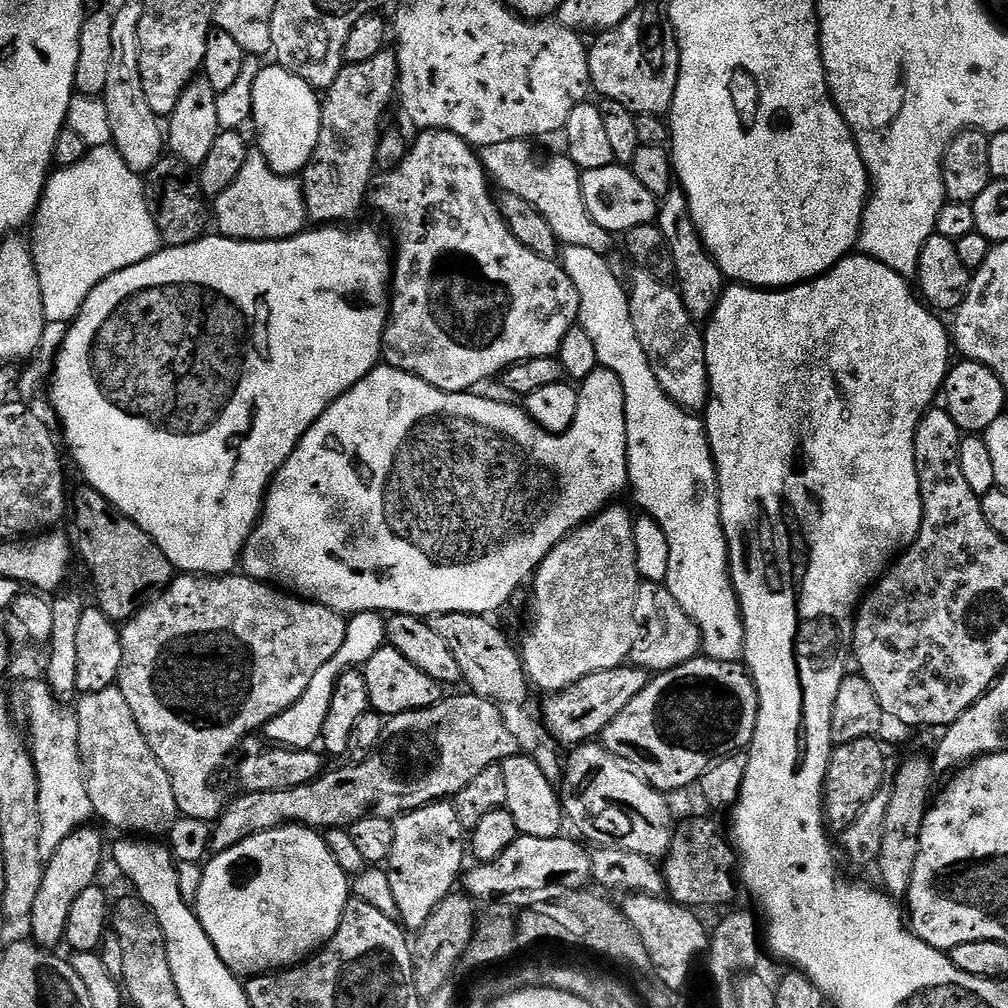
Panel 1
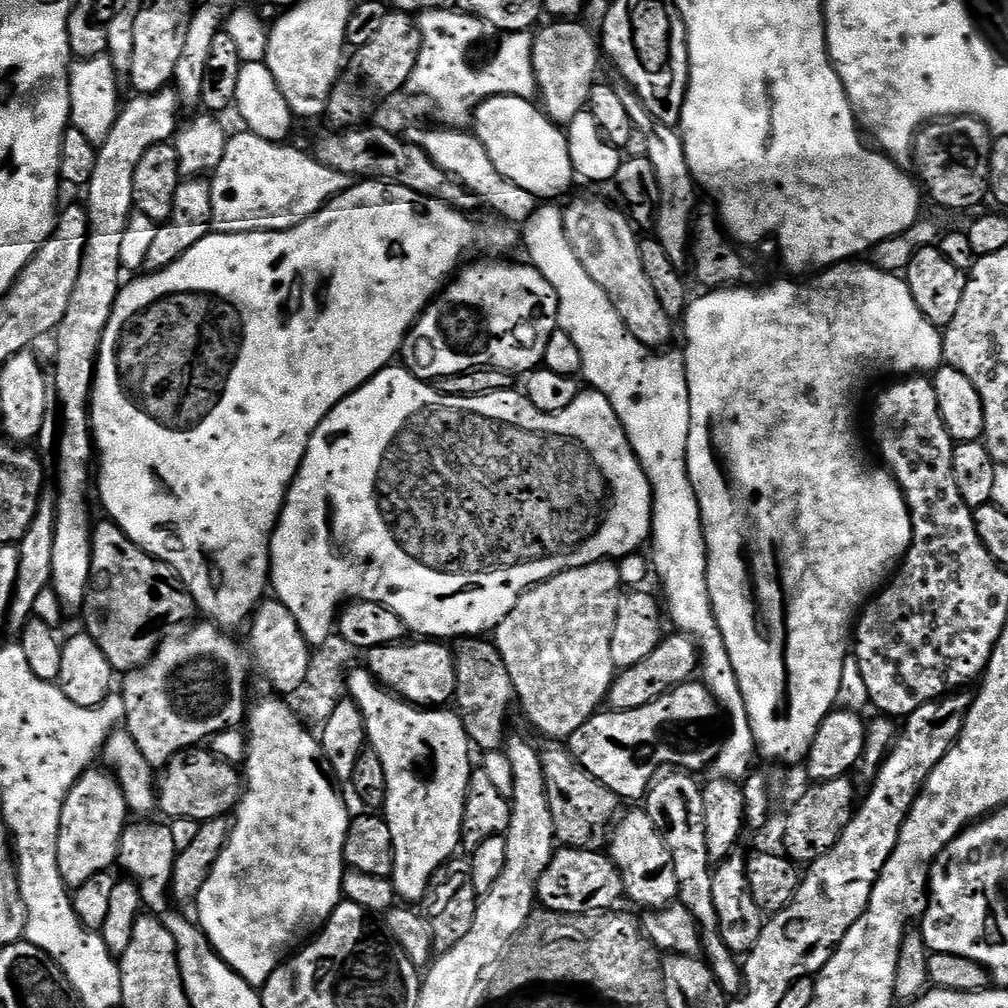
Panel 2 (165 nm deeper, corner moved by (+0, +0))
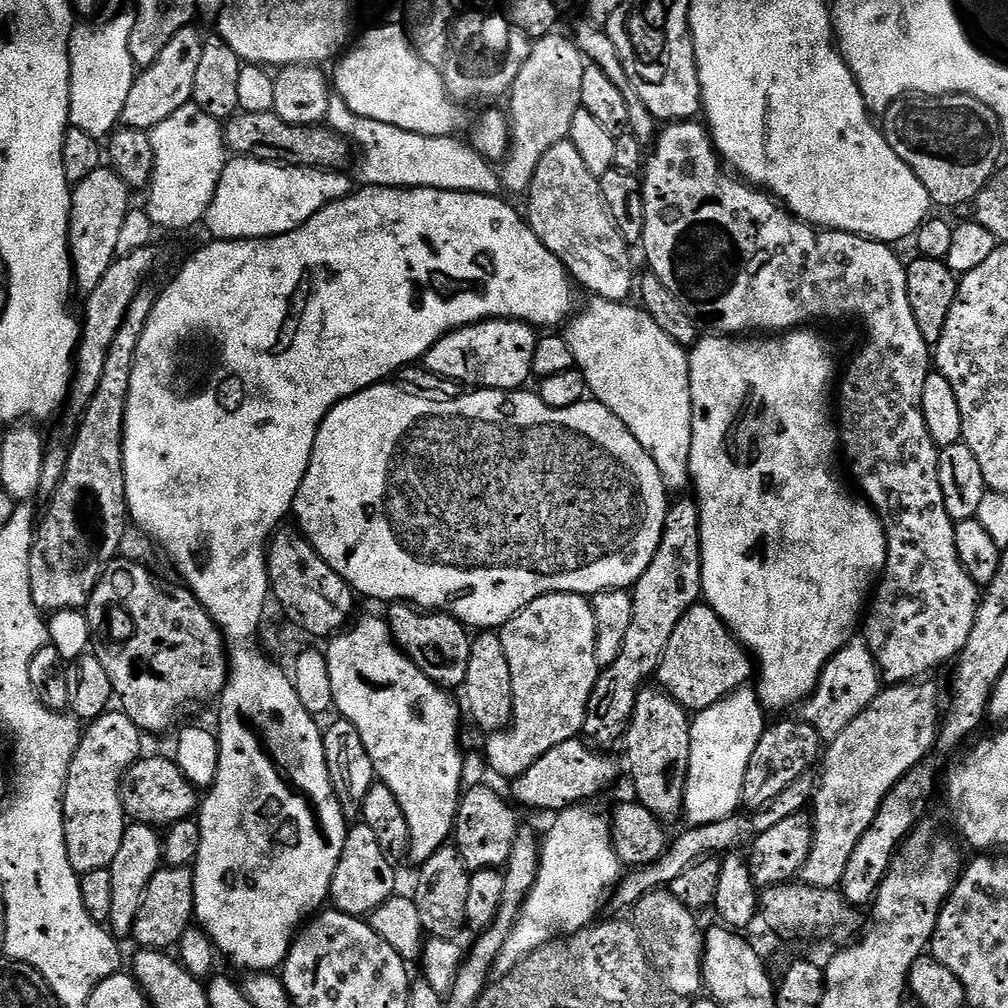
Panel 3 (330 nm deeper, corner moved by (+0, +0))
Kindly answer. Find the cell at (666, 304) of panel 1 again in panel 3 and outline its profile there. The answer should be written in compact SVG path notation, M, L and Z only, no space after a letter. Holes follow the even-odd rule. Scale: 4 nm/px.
M569 139L558 142L542 154L538 170L526 193L528 225L538 238L563 262L577 285L593 297L624 302L634 292L630 245L622 238L614 218L608 213L598 177L586 170L586 162L574 150Z

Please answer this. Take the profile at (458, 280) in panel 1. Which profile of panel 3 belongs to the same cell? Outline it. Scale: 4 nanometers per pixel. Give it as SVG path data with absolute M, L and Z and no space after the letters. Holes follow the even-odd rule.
M482 320L478 324L467 324L464 328L456 328L448 332L422 358L423 367L438 374L442 378L457 380L462 386L472 390L497 388L503 392L520 390L532 376L534 362L534 346L538 339L537 329L520 320Z

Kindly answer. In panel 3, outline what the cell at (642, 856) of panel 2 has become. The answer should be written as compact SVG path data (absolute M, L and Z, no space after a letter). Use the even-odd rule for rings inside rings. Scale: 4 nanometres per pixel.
M657 890L650 893L649 896L644 896L630 912L630 923L638 930L640 941L646 950L648 960L652 963L652 968L660 975L660 981L673 997L696 998L705 991L704 975L702 974L704 935L701 929L696 929L696 916L697 913L693 909L687 908L682 902L678 902L678 898L674 898L671 890Z

